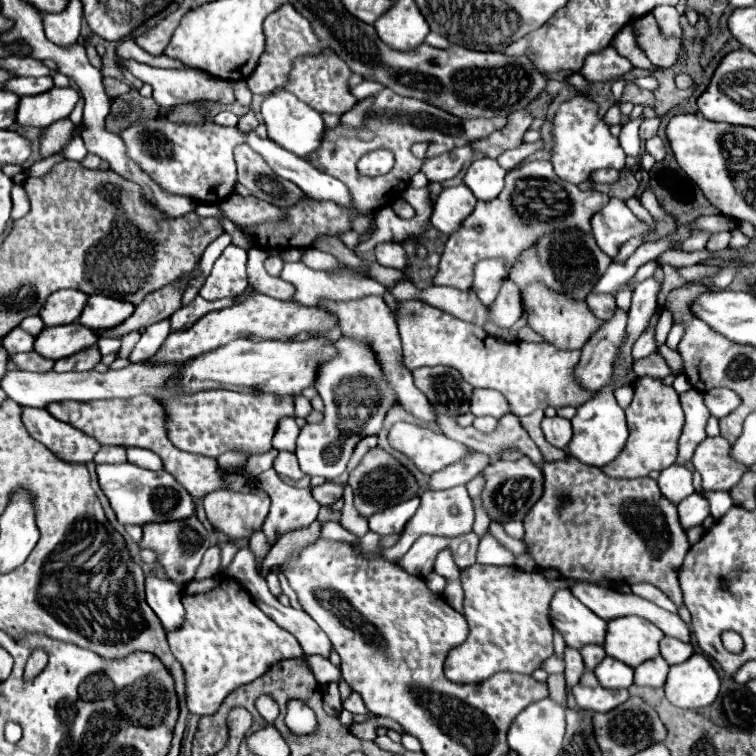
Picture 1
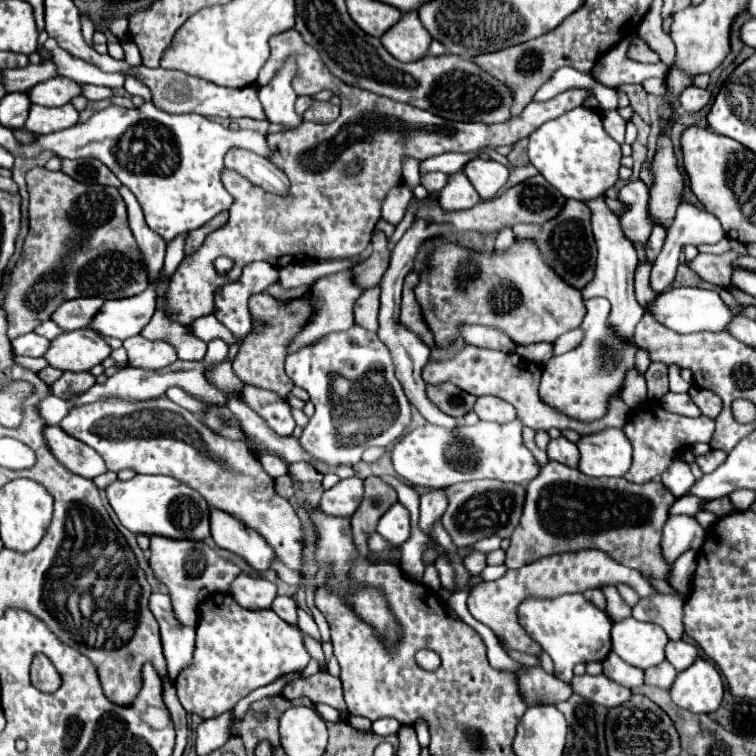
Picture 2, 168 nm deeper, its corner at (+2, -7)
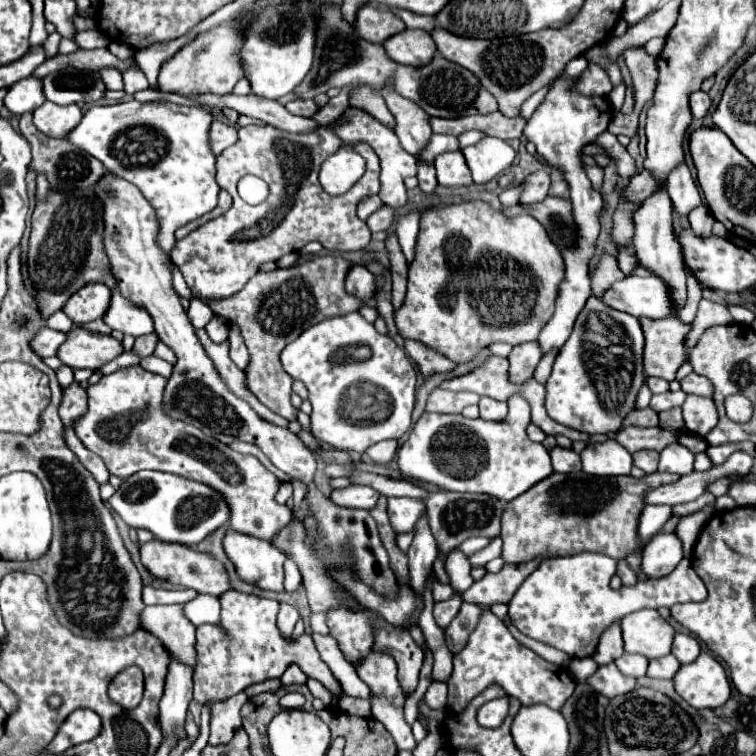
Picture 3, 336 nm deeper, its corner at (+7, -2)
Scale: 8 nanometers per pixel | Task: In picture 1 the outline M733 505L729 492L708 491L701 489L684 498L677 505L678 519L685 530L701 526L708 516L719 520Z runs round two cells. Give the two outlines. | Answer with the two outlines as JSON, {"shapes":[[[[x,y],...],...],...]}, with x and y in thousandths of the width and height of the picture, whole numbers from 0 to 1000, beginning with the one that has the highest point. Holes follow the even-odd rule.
{"shapes":[[[[927,647],[925,653],[937,661],[940,681],[946,688],[951,688],[970,668],[970,661],[964,651],[960,649],[937,649]]],[[[919,649],[896,668],[896,679],[899,694],[906,702],[918,696],[927,696],[940,681],[940,675],[937,661]]]]}

